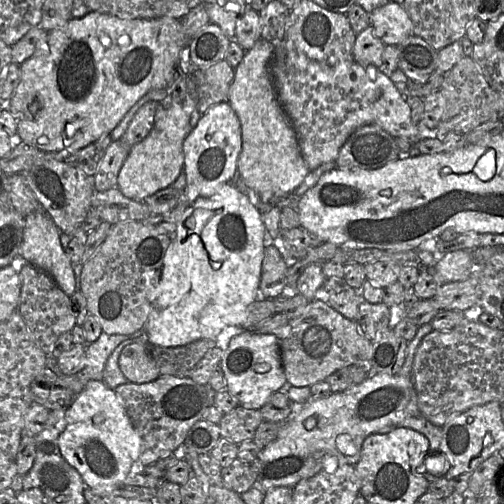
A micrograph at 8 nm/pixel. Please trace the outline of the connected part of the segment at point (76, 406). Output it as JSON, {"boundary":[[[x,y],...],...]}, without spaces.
{"boundary":[[[91,380],[86,384],[84,389],[77,394],[71,404],[67,407],[66,420],[66,427],[59,436],[59,449],[65,460],[80,474],[85,487],[90,488],[93,492],[103,497],[111,497],[114,495],[116,487],[121,484],[131,472],[143,472],[143,465],[139,462],[139,456],[142,449],[141,438],[135,430],[125,406],[116,394],[115,390],[110,389],[104,381]]]}

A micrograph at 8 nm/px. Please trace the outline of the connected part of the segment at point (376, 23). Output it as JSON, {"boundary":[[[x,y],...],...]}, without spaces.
{"boundary":[[[389,2],[369,15],[374,34],[384,45],[399,46],[413,35],[412,21],[401,4]]]}

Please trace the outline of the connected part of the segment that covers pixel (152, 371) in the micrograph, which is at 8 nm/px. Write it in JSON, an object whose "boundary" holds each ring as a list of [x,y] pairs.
{"boundary":[[[148,344],[126,346],[118,360],[119,368],[130,383],[149,383],[160,377],[158,368],[149,354]]]}

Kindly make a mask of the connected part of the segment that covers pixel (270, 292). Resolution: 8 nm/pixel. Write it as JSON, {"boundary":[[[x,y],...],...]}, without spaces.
{"boundary":[[[274,244],[265,247],[257,300],[274,299],[286,287],[288,267]]]}

